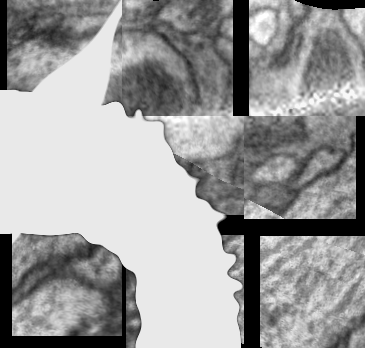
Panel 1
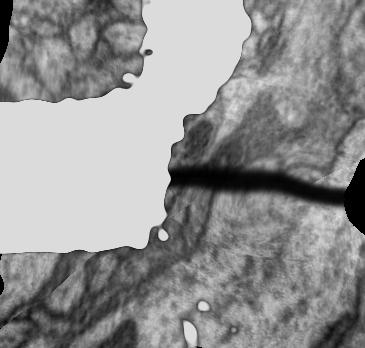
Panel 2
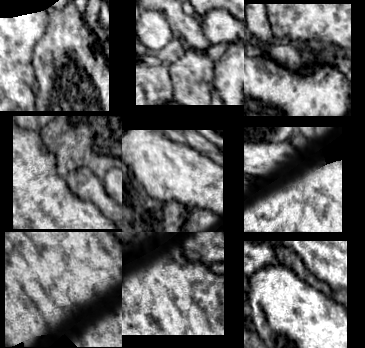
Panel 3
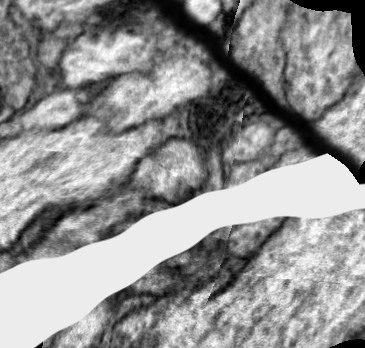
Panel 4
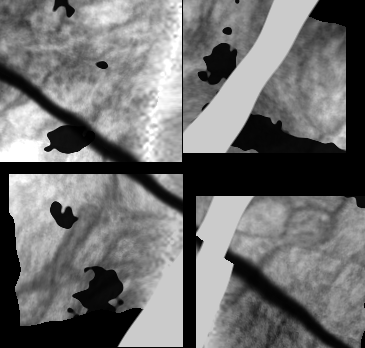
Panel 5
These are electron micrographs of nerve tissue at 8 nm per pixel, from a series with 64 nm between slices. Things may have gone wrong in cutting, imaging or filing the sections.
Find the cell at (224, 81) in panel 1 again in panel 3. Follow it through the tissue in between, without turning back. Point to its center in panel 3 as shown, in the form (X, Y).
(191, 77)

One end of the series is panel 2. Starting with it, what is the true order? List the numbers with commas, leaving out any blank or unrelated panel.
2, 5, 4, 3, 1

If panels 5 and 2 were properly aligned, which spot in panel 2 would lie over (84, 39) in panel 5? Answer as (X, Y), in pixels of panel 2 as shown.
(120, 62)

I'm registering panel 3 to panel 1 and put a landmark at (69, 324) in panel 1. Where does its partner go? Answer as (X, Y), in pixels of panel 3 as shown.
(267, 302)

